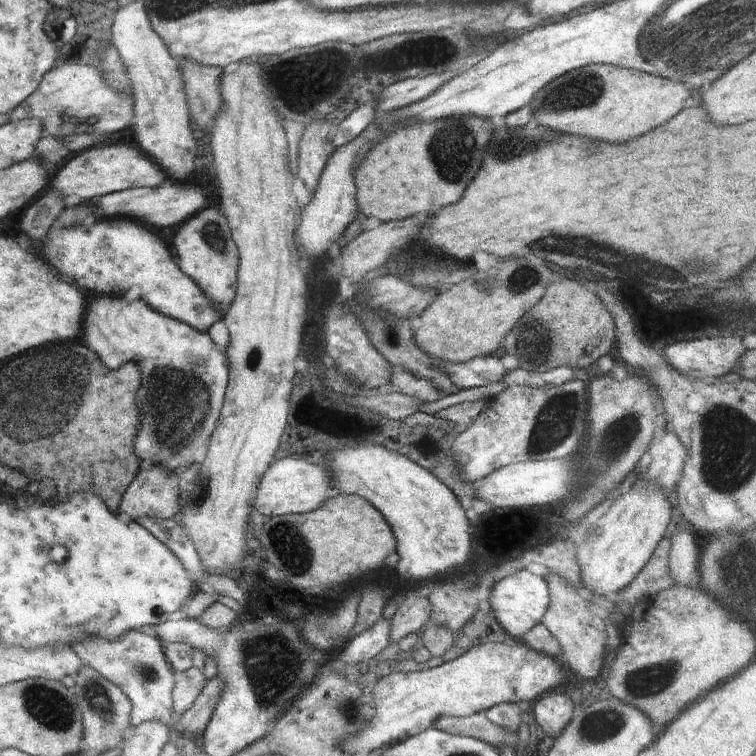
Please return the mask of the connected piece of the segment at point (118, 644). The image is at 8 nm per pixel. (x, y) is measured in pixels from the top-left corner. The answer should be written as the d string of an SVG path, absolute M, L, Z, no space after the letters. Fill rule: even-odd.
M139 629L129 630L116 640L86 637L71 644L83 663L89 664L107 681L113 682L130 699L130 722L135 728L146 721L160 721L169 726L173 710L172 691L177 673L166 660L163 642Z

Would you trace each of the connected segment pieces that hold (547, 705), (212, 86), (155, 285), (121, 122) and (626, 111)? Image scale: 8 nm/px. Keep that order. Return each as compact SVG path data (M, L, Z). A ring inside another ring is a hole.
M546 692L537 698L533 708L536 722L554 739L565 729L575 712L573 698L560 692Z
M178 59L178 62L189 115L192 114L194 122L202 130L206 130L222 108L223 100L219 89L222 69L208 68L188 59Z
M98 220L82 228L54 230L46 238L46 256L64 278L72 278L78 286L94 288L96 294L102 295L136 295L160 314L206 333L212 324L223 320L227 310L213 305L209 296L174 262L175 256L157 234L142 226L136 220Z
M62 65L44 74L38 88L12 109L8 116L11 122L40 119L44 132L55 137L78 132L96 132L101 137L108 138L126 128L128 120L132 118L133 100L134 98L124 92L118 94L112 90L96 65Z
M590 63L555 78L536 94L538 98L530 106L536 110L536 122L546 128L606 142L628 142L678 114L684 108L684 100L692 96L690 90L680 82L644 71Z

